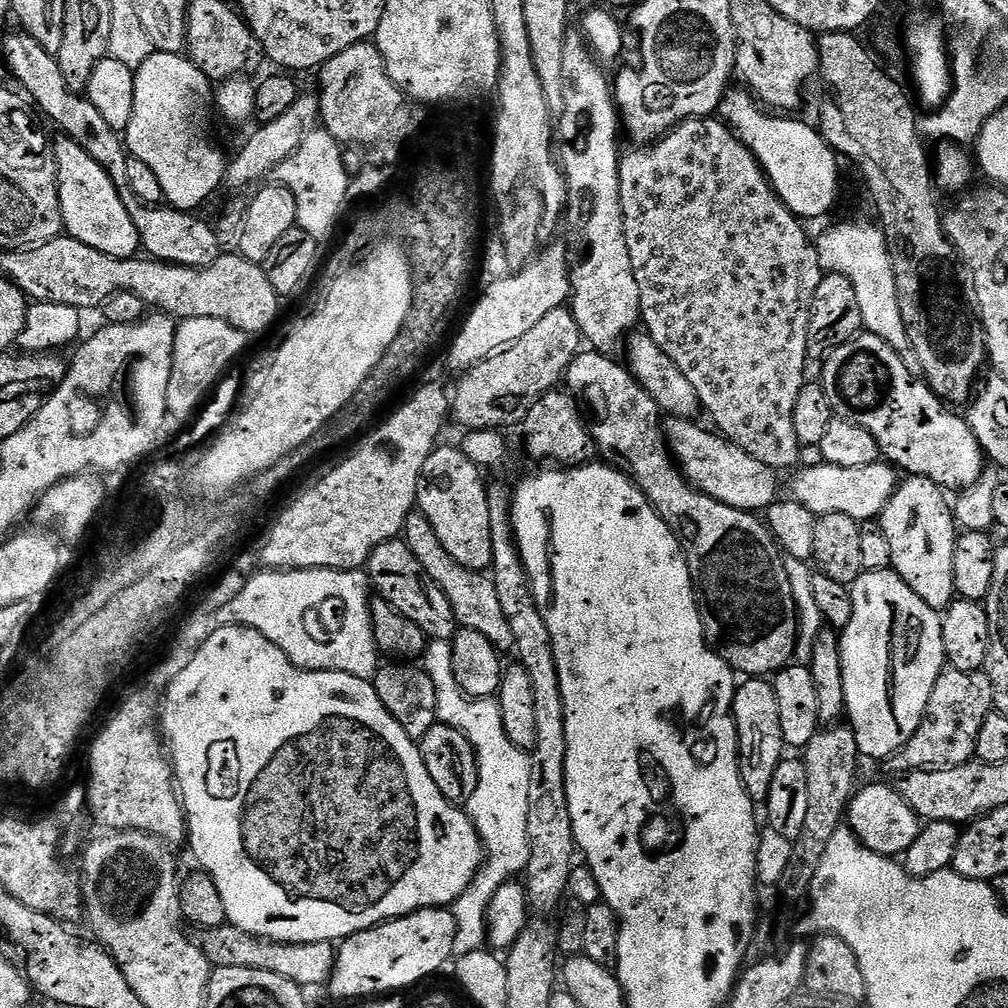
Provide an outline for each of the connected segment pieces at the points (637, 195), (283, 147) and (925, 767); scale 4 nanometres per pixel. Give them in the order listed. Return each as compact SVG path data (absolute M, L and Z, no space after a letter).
M697 118L695 120L684 120L679 126L673 128L671 132L664 133L651 146L633 147L633 152L625 151L620 158L620 205L622 206L622 214L624 215L624 233L626 234L626 250L630 250L630 262L634 262L634 278L638 278L638 290L640 291L640 314L642 317L643 327L646 329L650 338L654 338L654 342L658 342L658 346L662 346L662 350L669 356L670 362L674 362L674 366L678 366L678 370L682 370L682 374L686 374L686 379L694 385L694 390L700 399L700 407L713 420L715 431L719 432L724 439L731 442L734 446L738 446L742 450L746 450L746 454L750 454L750 458L758 458L758 462L762 462L766 466L777 470L783 468L795 469L800 464L801 444L798 442L798 433L794 430L794 405L798 403L798 394L802 394L806 377L804 371L808 368L810 357L808 354L808 331L810 330L810 318L812 317L812 307L814 306L814 294L818 290L818 282L822 282L822 278L826 275L824 267L818 262L818 254L816 253L813 241L808 241L808 236L804 233L805 225L800 217L796 216L780 201L780 195L772 188L772 184L768 181L768 176L764 173L760 163L756 160L756 155L751 152L740 140L740 137L728 127L727 123L721 122L716 118Z
M302 94L294 102L294 106L290 106L290 110L286 110L286 114L282 114L278 118L274 118L273 120L261 123L259 125L260 129L258 129L257 132L254 133L253 136L245 142L244 149L242 149L236 157L231 157L226 173L227 187L230 186L232 188L240 188L244 183L247 182L247 180L261 179L260 181L263 181L265 179L265 177L263 178L263 176L266 175L267 172L268 175L275 173L276 167L278 167L278 165L280 165L282 162L286 162L286 158L290 158L291 156L293 156L294 153L296 153L296 151L298 151L298 149L302 146L302 142L306 139L308 133L313 131L313 129L317 127L319 118L319 95L312 94L312 96L308 96L308 94Z
M948 666L941 672L934 690L930 694L928 709L924 712L918 730L906 742L890 765L896 774L909 772L937 772L943 768L953 768L969 763L976 755L978 734L982 731L982 722L994 710L992 687L987 671L963 672Z

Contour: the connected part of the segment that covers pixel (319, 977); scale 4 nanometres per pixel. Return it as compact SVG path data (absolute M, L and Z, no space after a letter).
M225 922L216 928L205 928L199 933L198 943L206 954L213 969L245 968L246 970L266 970L278 974L290 982L311 990L315 984L327 985L336 968L337 945L333 941L306 942L305 944L279 944L277 940L264 940L260 936L246 934L238 926Z

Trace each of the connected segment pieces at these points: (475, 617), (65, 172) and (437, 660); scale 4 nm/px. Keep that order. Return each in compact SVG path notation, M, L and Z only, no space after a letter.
M414 510L408 515L408 520L404 524L402 539L408 545L408 549L422 562L422 570L430 574L430 578L450 598L450 606L454 606L456 622L460 628L478 630L478 634L490 638L490 642L502 654L511 653L514 649L514 634L510 630L510 622L506 622L506 613L498 602L498 590L494 590L494 582L491 575L475 572L450 558L446 554L446 546L438 542L438 534L434 526L419 510Z
M67 138L55 141L56 185L58 198L64 219L64 232L78 242L86 242L86 246L94 246L102 254L110 254L114 258L133 259L141 251L138 230L126 210L122 206L122 198L110 182L110 174L78 146L78 142Z
M431 641L422 655L422 667L425 672L430 674L430 679L434 681L434 690L438 694L437 721L446 726L454 726L454 730L466 734L470 746L474 746L476 761L478 762L478 790L474 790L474 794L470 794L466 811L469 818L472 819L476 833L480 835L480 843L484 846L486 863L476 873L472 885L458 897L456 903L451 905L450 908L456 923L456 937L454 938L452 955L459 958L485 947L488 939L488 907L494 898L494 894L498 894L498 890L503 884L519 877L528 866L530 846L526 834L526 813L530 811L530 766L532 765L532 757L525 749L514 746L510 742L510 738L506 738L506 730L502 726L502 710L500 709L499 699L473 700L458 686L458 682L454 678L452 646L449 641Z

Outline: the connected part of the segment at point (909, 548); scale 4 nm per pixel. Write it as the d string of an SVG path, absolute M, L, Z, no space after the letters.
M908 476L905 481L878 517L890 542L891 571L899 574L926 606L943 610L956 596L954 550L958 523L950 504L948 508L945 489L933 484L927 476Z

